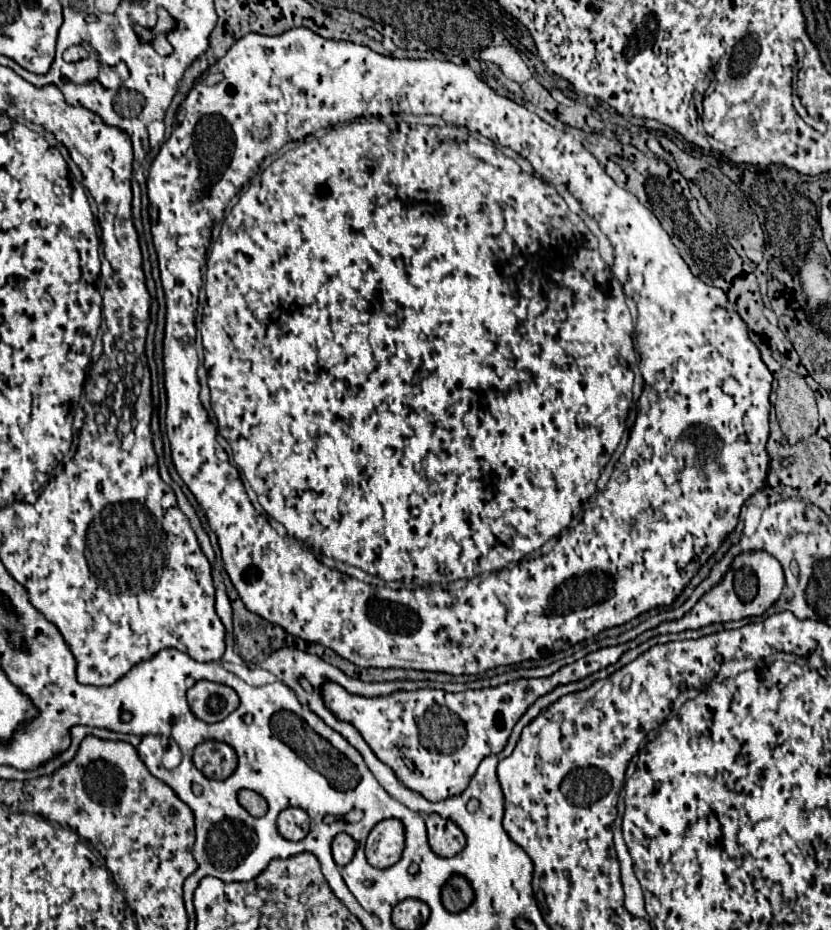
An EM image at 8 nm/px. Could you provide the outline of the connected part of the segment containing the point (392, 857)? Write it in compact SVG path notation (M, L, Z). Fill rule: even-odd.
M385 819L371 829L365 845L365 855L373 867L387 869L401 859L403 849L405 849L403 823L399 819Z

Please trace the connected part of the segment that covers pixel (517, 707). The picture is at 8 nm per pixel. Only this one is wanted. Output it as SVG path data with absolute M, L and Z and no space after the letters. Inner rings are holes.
M637 637L621 645L597 649L546 678L515 679L477 691L467 689L461 693L445 693L441 689L417 689L383 697L359 697L347 693L339 683L327 681L321 685L321 695L327 709L339 721L351 723L371 747L375 757L391 767L407 789L423 795L427 801L443 801L465 791L483 757L503 751L513 725L535 699L561 684L579 681L603 667L613 665L625 651L639 645L641 641L643 637ZM419 717L423 719L419 721ZM421 743L427 749L419 749Z

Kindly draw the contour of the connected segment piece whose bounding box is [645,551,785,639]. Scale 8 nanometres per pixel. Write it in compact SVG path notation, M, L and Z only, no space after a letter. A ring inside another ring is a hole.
M755 551L755 553L739 553L729 571L721 577L721 581L707 591L691 611L687 611L681 619L677 621L665 621L659 627L645 631L645 639L659 635L659 633L679 633L685 629L699 629L703 625L715 623L715 621L739 621L743 617L757 617L763 615L781 595L785 587L785 577L779 561L771 557L769 553Z

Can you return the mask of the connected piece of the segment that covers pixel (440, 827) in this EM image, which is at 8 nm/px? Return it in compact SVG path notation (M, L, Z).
M433 813L427 817L425 823L429 833L429 845L437 855L455 857L465 847L465 835L451 819L443 819L441 815Z

